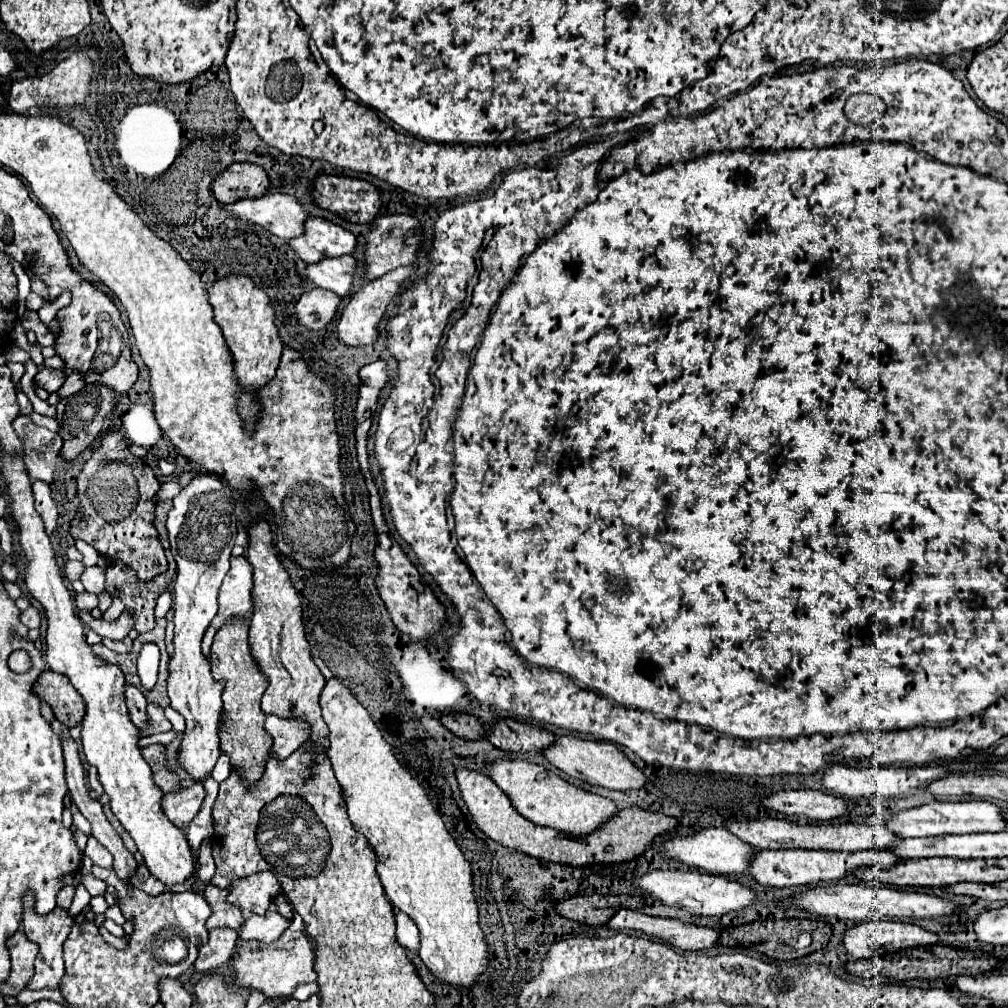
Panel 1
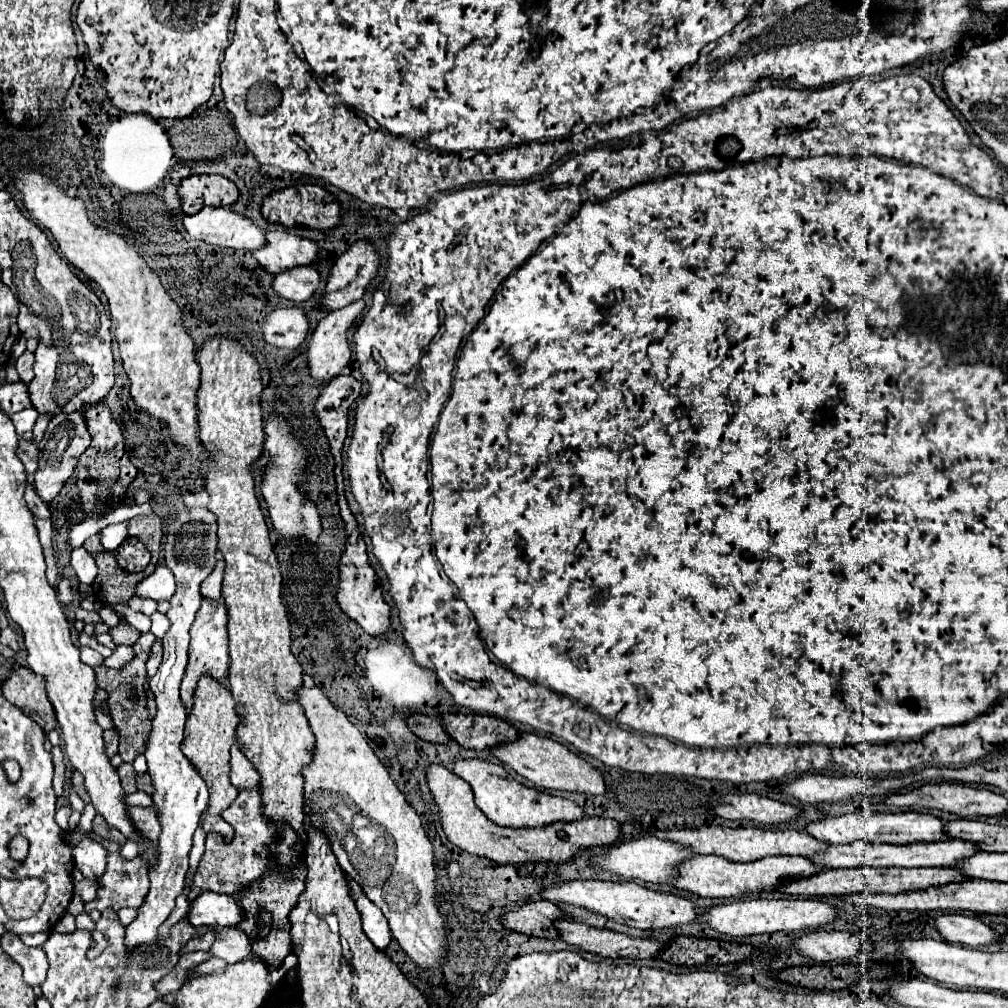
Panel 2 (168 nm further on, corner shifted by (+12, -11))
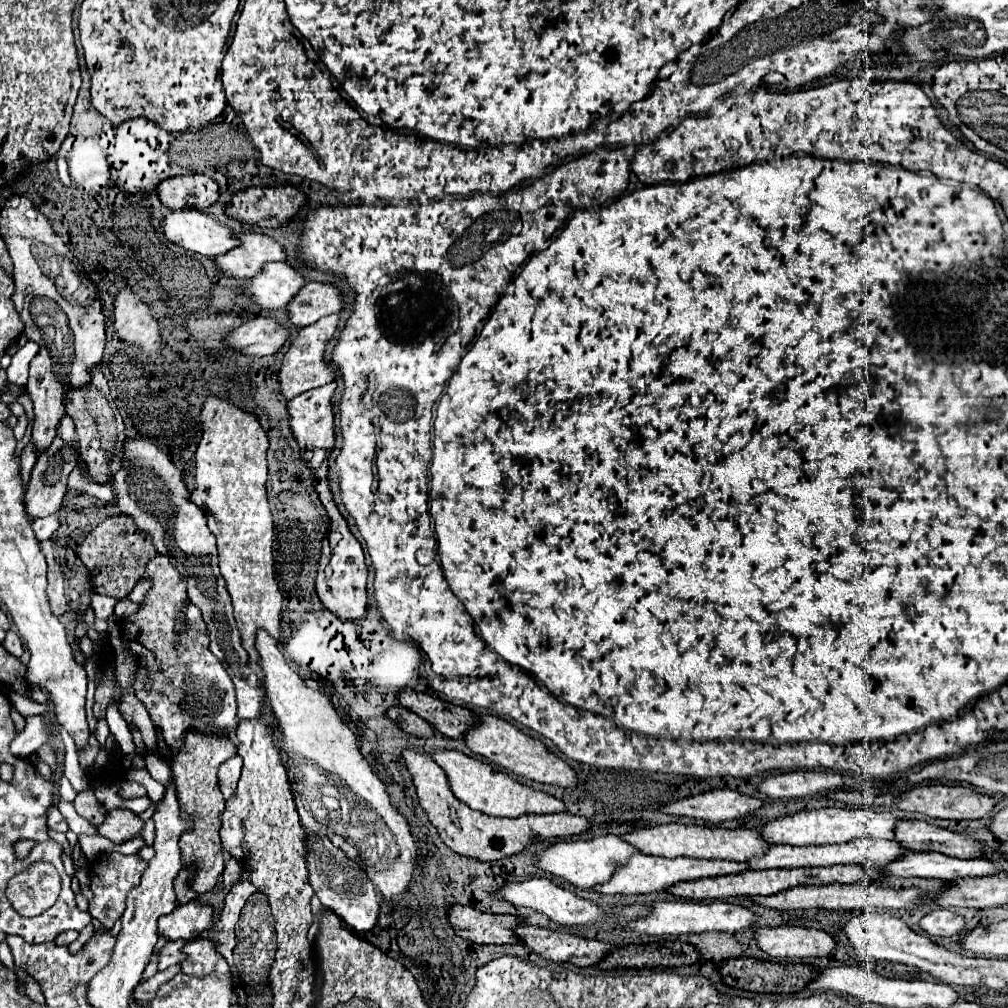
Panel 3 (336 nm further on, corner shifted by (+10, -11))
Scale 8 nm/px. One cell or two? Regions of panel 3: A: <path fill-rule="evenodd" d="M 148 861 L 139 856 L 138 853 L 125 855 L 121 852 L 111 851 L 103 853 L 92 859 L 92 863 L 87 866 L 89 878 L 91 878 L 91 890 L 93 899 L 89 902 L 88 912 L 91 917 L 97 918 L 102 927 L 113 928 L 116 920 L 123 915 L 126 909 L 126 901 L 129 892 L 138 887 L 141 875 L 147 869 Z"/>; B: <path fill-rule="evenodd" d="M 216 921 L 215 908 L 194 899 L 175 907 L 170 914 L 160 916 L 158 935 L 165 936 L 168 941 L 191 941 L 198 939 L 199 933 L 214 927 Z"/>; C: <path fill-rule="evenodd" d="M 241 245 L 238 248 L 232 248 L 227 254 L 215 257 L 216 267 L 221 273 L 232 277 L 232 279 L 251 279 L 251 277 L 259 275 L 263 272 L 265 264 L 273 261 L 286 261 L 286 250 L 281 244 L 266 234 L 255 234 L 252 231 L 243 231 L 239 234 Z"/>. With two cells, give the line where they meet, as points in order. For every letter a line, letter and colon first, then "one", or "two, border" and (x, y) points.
A: one
B: one
C: one

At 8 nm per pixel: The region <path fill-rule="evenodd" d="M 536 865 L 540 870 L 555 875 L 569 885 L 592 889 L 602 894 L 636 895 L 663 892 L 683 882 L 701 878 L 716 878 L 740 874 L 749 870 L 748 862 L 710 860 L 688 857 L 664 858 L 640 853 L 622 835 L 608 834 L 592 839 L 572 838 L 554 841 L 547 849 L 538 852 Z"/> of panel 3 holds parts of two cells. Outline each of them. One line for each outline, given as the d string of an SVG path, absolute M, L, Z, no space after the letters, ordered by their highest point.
M608 834L592 839L572 838L554 841L547 849L538 852L536 865L540 870L555 875L569 885L581 889L592 889L595 885L611 880L616 868L621 867L640 851L622 838L622 835Z
M636 854L621 867L616 868L611 880L604 881L604 884L595 885L592 890L602 894L636 895L663 892L683 882L691 882L701 878L716 878L740 874L749 870L748 862L734 862L728 860L710 860L688 857L664 858L650 854Z

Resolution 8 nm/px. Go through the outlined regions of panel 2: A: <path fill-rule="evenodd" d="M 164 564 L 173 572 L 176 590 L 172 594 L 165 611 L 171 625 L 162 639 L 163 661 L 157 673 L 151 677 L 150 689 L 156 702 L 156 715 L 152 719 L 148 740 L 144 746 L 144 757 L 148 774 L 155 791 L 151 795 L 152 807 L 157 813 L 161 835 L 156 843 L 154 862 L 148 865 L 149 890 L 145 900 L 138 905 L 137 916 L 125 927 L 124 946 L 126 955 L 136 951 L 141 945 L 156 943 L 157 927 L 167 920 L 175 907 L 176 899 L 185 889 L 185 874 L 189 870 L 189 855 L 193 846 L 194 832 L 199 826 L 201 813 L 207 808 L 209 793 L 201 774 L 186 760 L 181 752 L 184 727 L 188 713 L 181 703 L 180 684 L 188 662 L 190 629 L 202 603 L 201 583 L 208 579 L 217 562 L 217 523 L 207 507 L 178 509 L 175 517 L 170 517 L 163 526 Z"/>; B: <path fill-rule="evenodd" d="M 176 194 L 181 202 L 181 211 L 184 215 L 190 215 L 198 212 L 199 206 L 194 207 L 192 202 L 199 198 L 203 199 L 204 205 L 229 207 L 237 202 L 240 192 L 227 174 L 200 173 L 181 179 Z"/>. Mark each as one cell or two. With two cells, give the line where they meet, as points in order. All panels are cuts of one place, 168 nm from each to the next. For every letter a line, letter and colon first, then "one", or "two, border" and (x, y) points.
A: one
B: one

